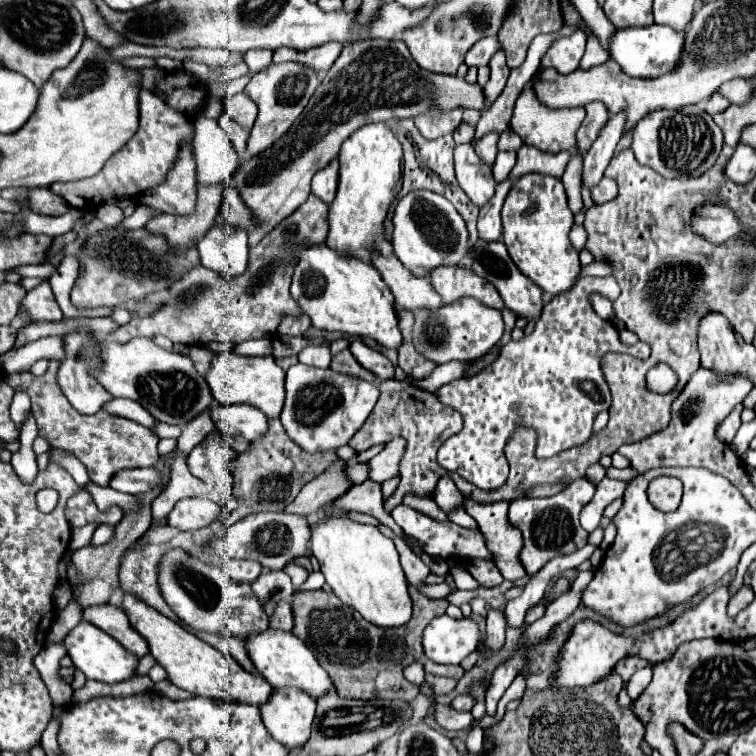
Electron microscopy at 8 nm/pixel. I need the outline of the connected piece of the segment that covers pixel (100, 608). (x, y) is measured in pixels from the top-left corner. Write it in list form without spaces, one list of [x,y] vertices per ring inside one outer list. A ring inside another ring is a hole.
[[[98,604],[84,610],[84,620],[114,636],[128,652],[142,658],[148,652],[148,642],[132,628],[126,612],[112,604]]]

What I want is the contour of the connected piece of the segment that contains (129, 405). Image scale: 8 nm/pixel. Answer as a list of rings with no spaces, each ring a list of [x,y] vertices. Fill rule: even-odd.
[[[112,398],[112,400],[108,400],[102,406],[102,410],[106,410],[112,416],[120,416],[120,418],[134,420],[134,422],[138,422],[142,426],[148,426],[148,428],[152,428],[152,424],[156,422],[150,416],[150,412],[146,412],[140,404],[136,404],[134,400],[128,400],[128,398]]]

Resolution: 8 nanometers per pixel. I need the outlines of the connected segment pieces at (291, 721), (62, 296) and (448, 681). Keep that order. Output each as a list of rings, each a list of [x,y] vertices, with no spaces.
[[[278,688],[272,692],[270,700],[260,706],[260,714],[272,738],[288,750],[294,750],[304,746],[310,738],[316,700],[298,688]]]
[[[66,254],[62,258],[62,264],[58,270],[48,278],[54,296],[65,318],[79,317],[109,317],[113,307],[100,307],[98,309],[77,309],[70,299],[70,293],[74,282],[78,278],[78,260],[74,254]]]
[[[432,676],[430,678],[430,684],[436,684],[436,694],[448,694],[454,686],[456,686],[458,680],[452,680],[452,678],[440,678],[440,676]]]

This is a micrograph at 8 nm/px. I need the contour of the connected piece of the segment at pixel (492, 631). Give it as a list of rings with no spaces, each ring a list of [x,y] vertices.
[[[492,608],[486,616],[486,648],[498,650],[504,644],[504,632],[506,632],[504,612]]]

